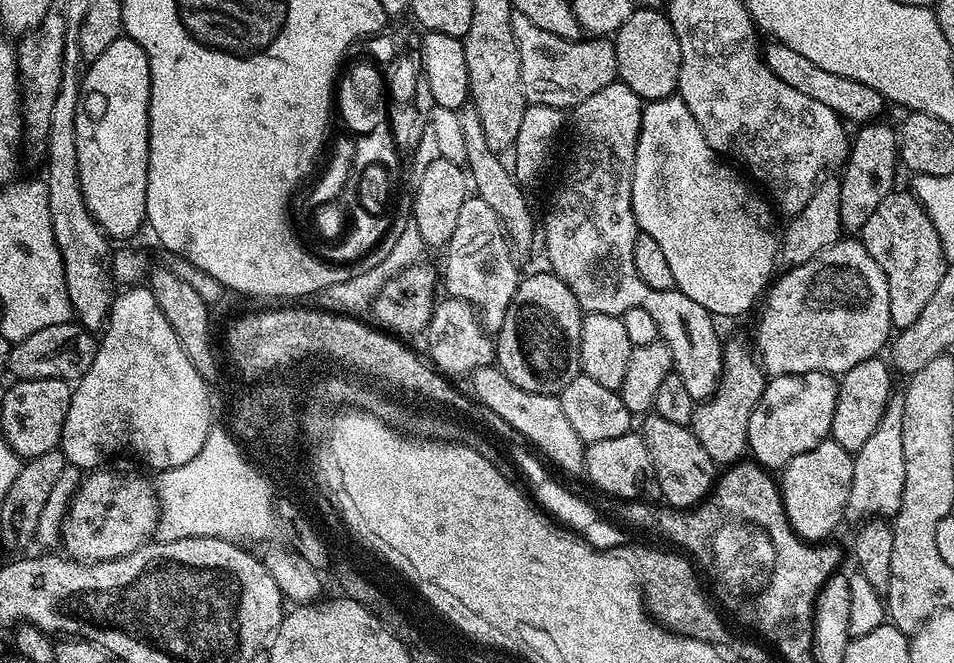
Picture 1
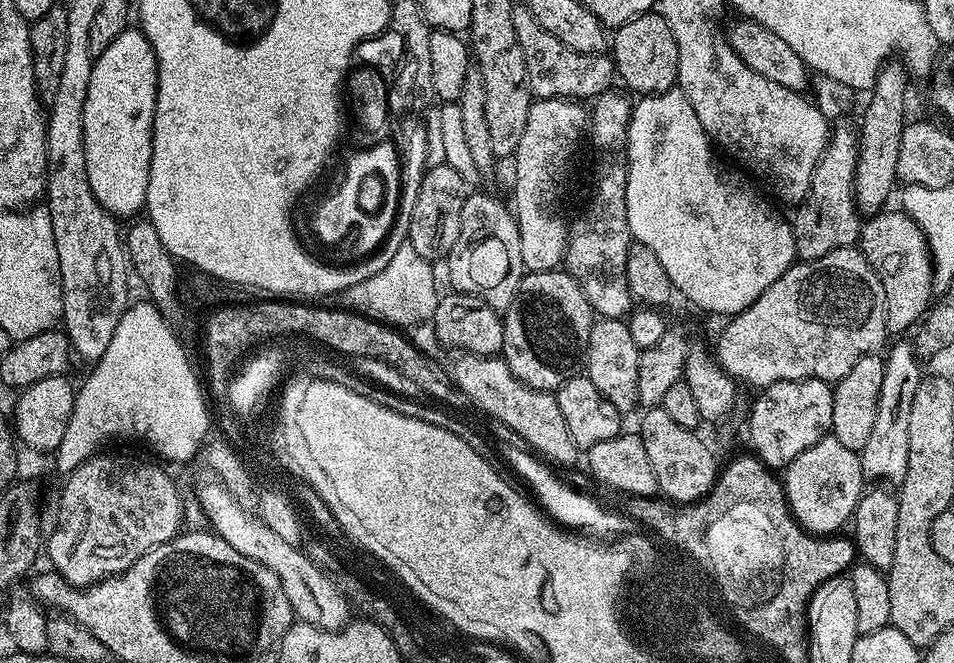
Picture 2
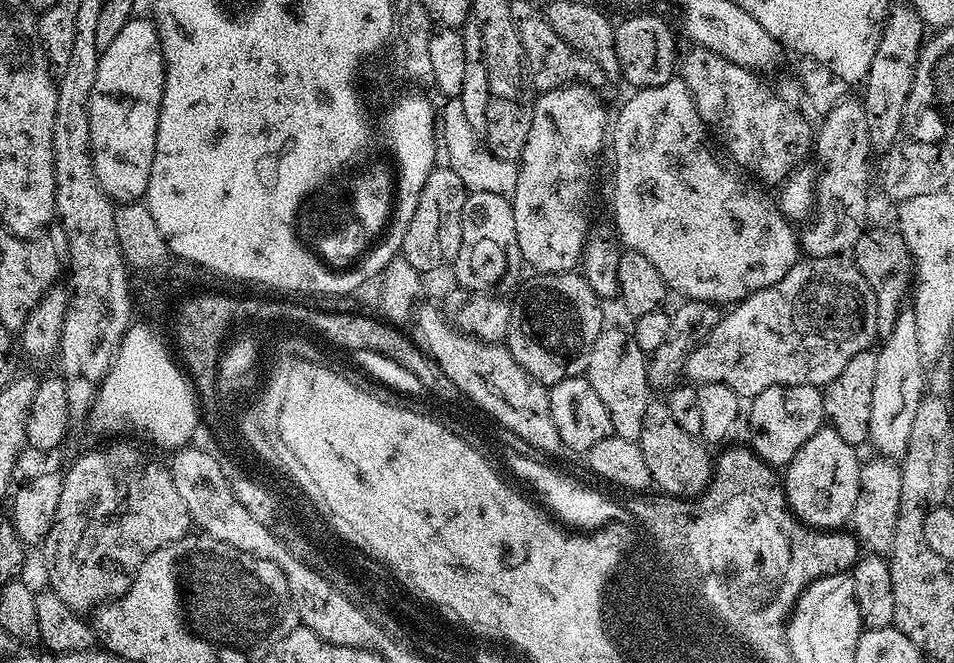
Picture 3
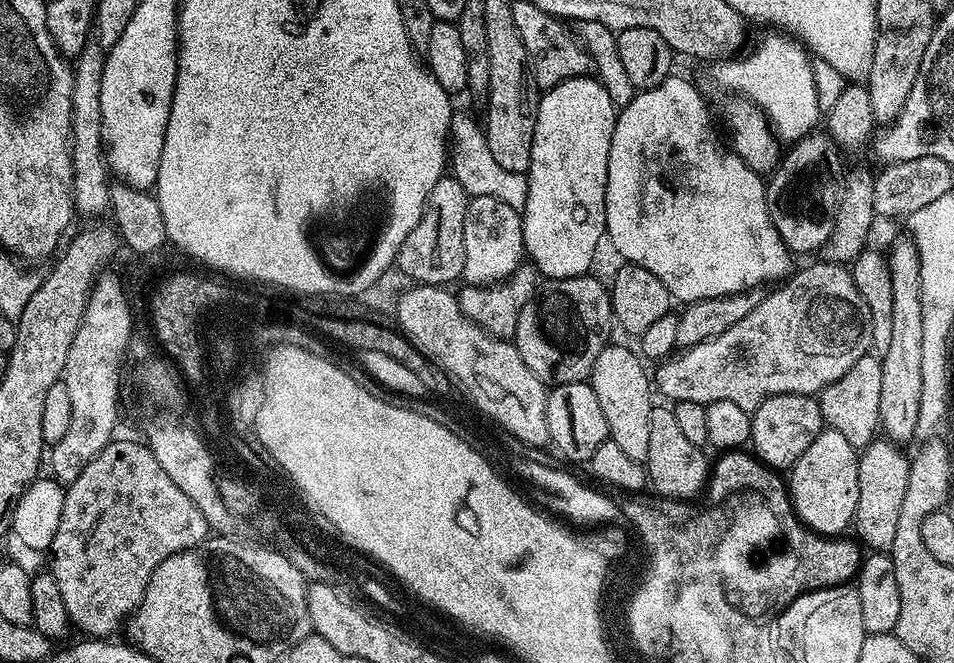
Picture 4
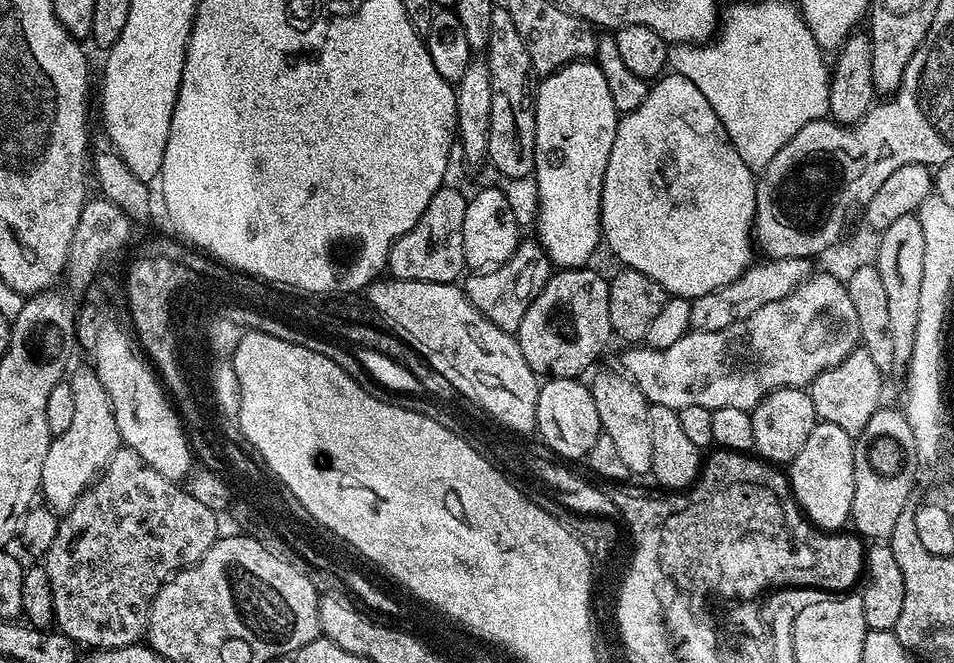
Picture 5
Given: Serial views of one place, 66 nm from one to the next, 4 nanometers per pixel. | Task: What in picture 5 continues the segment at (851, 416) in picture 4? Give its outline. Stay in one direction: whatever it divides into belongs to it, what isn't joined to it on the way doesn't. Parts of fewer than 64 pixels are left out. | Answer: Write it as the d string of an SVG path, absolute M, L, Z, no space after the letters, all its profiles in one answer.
M858 346L842 362L822 370L812 379L806 391L809 398L814 402L814 410L817 417L825 424L842 426L842 430L859 434L874 418L874 414L882 407L880 395L884 392L884 380L882 370L874 366L870 354L863 346Z

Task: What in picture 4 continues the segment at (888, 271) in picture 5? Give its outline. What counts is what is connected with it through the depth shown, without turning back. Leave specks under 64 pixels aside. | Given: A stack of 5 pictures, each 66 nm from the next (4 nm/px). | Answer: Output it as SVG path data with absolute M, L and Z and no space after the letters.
M900 234L887 249L892 283L892 325L890 338L883 345L881 397L878 401L880 428L893 441L911 441L921 416L922 392L922 294L920 293L920 259L911 235Z

